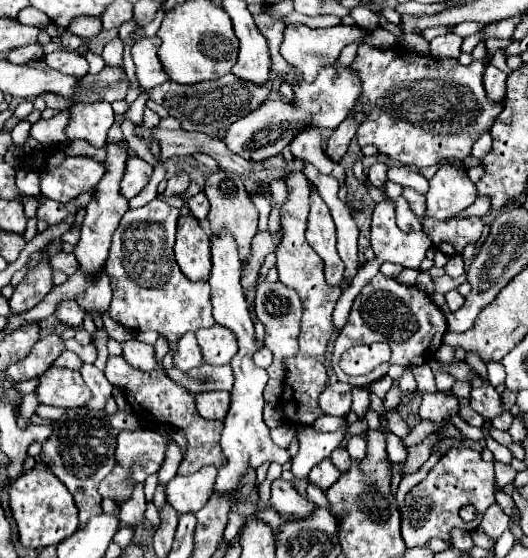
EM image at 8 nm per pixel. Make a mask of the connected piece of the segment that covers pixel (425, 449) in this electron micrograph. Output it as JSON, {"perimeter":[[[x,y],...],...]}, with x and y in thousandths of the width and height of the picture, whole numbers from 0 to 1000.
{"perimeter":[[[813,778],[794,799],[778,799],[775,803],[775,817],[767,824],[767,849],[790,846],[797,839],[797,832],[816,817],[816,799],[828,792],[824,778]]]}

